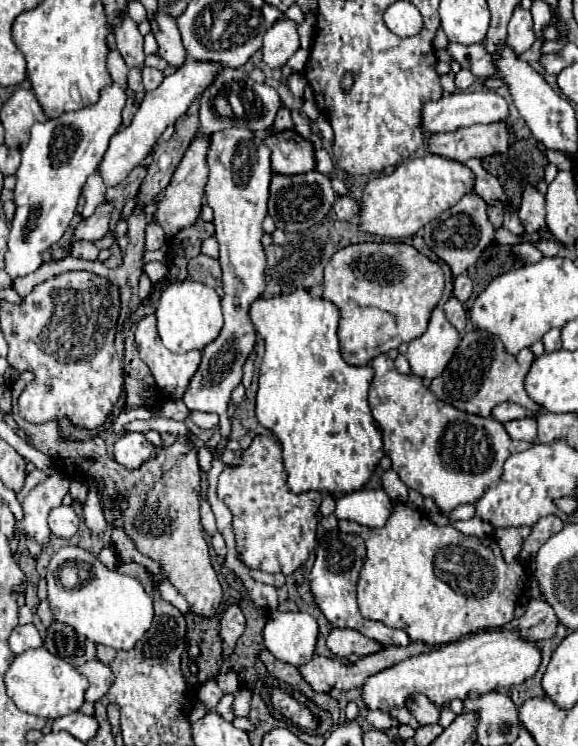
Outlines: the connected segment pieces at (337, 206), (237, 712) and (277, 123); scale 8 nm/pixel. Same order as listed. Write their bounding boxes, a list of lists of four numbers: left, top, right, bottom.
[[334,196,360,220],[234,688,252,716],[274,106,294,132]]

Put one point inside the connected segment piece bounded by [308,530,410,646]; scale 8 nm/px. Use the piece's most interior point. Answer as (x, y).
(333, 578)

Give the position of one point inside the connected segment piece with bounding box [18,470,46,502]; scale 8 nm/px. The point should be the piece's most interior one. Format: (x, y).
(34, 478)

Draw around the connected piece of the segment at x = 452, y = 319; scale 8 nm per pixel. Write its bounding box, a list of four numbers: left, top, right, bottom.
[444,298,466,330]

